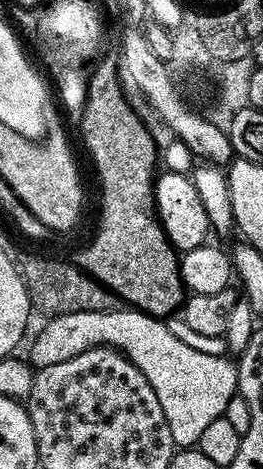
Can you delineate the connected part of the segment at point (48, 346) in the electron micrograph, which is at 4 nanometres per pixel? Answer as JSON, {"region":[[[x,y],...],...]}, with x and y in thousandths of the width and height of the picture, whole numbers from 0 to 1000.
{"region":[[[452,659],[384,663],[380,667],[259,667],[213,672],[171,682],[175,691],[144,706],[129,733],[114,740],[110,772],[133,785],[213,778],[228,770],[259,770],[289,761],[289,753],[319,753],[342,740],[433,740],[563,804],[578,829],[593,829],[593,846],[608,846],[608,864],[624,872],[624,889],[639,889],[639,915],[654,915],[665,947],[692,957],[734,955],[760,940],[760,923],[806,898],[848,891],[867,872],[867,855],[897,846],[890,834],[905,825],[913,793],[886,772],[825,765],[753,740],[734,740],[696,716],[654,710],[654,701],[612,678],[555,672],[544,663]]]}

